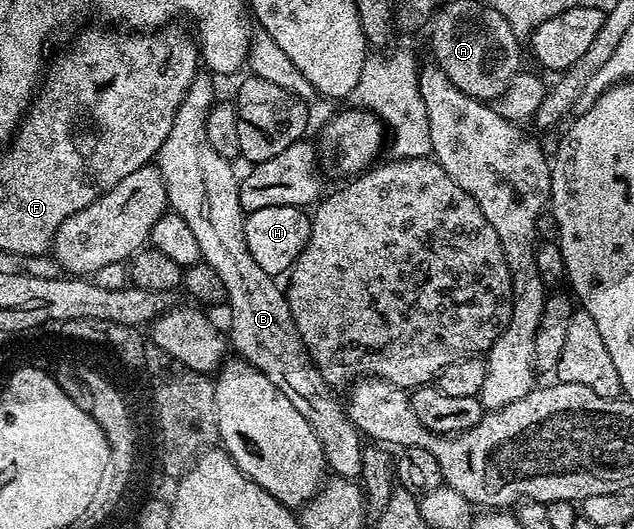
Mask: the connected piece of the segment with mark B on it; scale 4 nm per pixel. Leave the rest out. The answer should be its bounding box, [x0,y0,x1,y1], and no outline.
[156,73,364,479]

